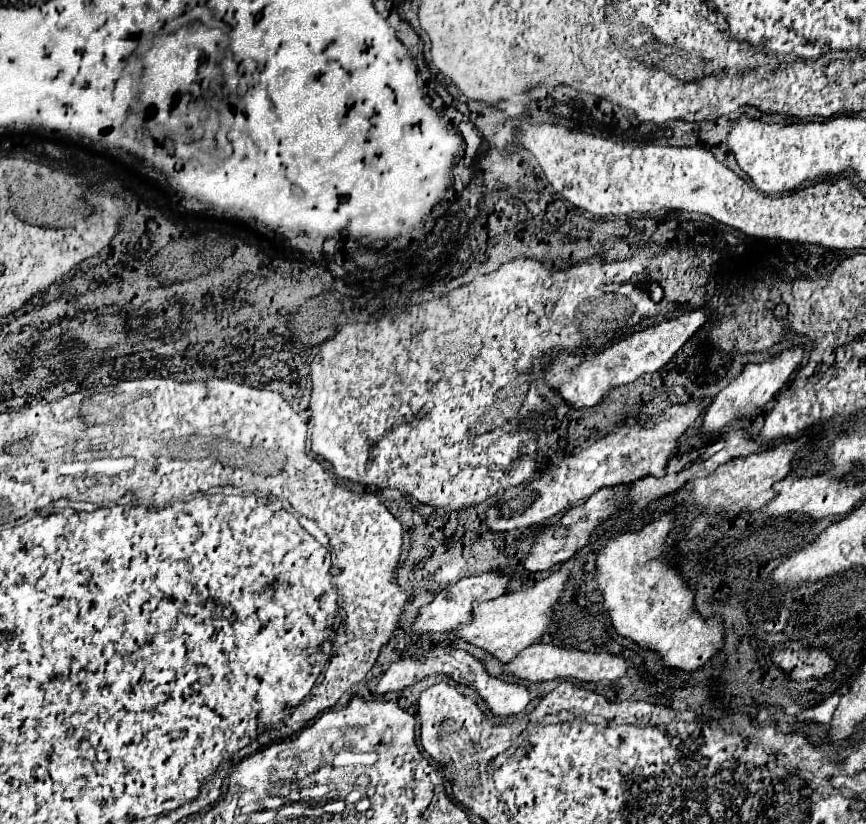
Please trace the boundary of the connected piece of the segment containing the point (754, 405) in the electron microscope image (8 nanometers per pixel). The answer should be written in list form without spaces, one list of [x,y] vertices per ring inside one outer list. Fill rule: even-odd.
[[[797,346],[797,348],[785,348],[785,350],[781,350],[781,354],[775,354],[771,360],[767,360],[763,364],[747,364],[743,368],[741,376],[735,378],[725,390],[721,390],[715,396],[711,408],[707,408],[707,412],[703,416],[703,428],[701,428],[701,432],[703,434],[715,434],[723,426],[731,424],[737,418],[753,416],[757,408],[765,406],[783,388],[783,384],[789,380],[789,376],[793,374],[793,370],[799,368],[801,360],[803,360],[803,348]]]

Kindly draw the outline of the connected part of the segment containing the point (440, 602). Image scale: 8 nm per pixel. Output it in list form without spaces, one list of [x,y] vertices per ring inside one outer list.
[[[491,570],[491,572],[485,572],[481,576],[461,578],[457,584],[447,586],[445,590],[437,592],[429,604],[419,608],[419,614],[417,614],[415,624],[411,628],[411,638],[419,638],[419,636],[431,634],[431,632],[449,632],[459,622],[467,622],[467,618],[471,618],[471,604],[499,598],[505,592],[507,582],[509,582],[509,578],[501,570]]]

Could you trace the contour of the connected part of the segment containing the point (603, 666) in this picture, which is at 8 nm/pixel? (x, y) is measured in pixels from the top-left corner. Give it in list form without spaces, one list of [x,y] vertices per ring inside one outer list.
[[[541,642],[527,646],[511,662],[503,666],[503,674],[509,674],[519,680],[529,680],[529,682],[549,682],[557,678],[575,678],[581,682],[603,682],[603,680],[615,682],[625,674],[625,670],[627,670],[627,662],[619,656],[611,656],[607,652],[589,654],[589,652],[559,648],[559,646],[541,644]]]

